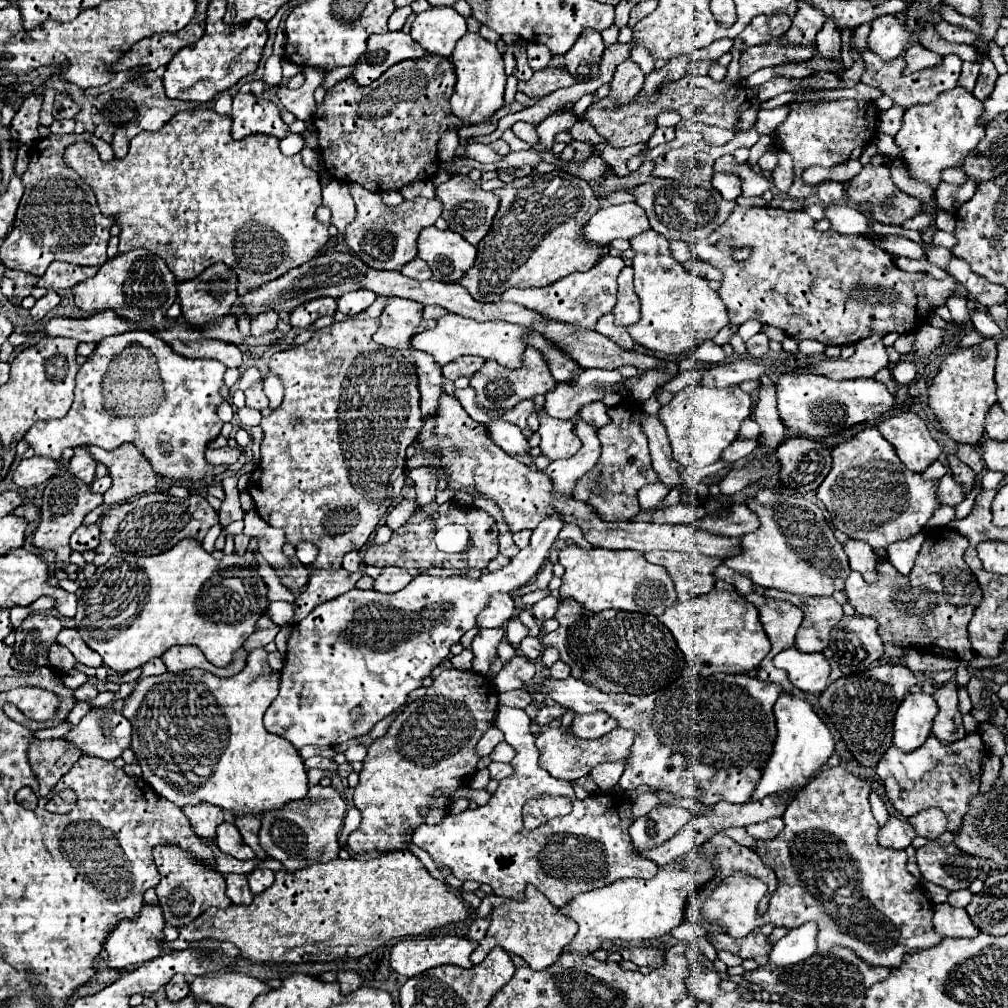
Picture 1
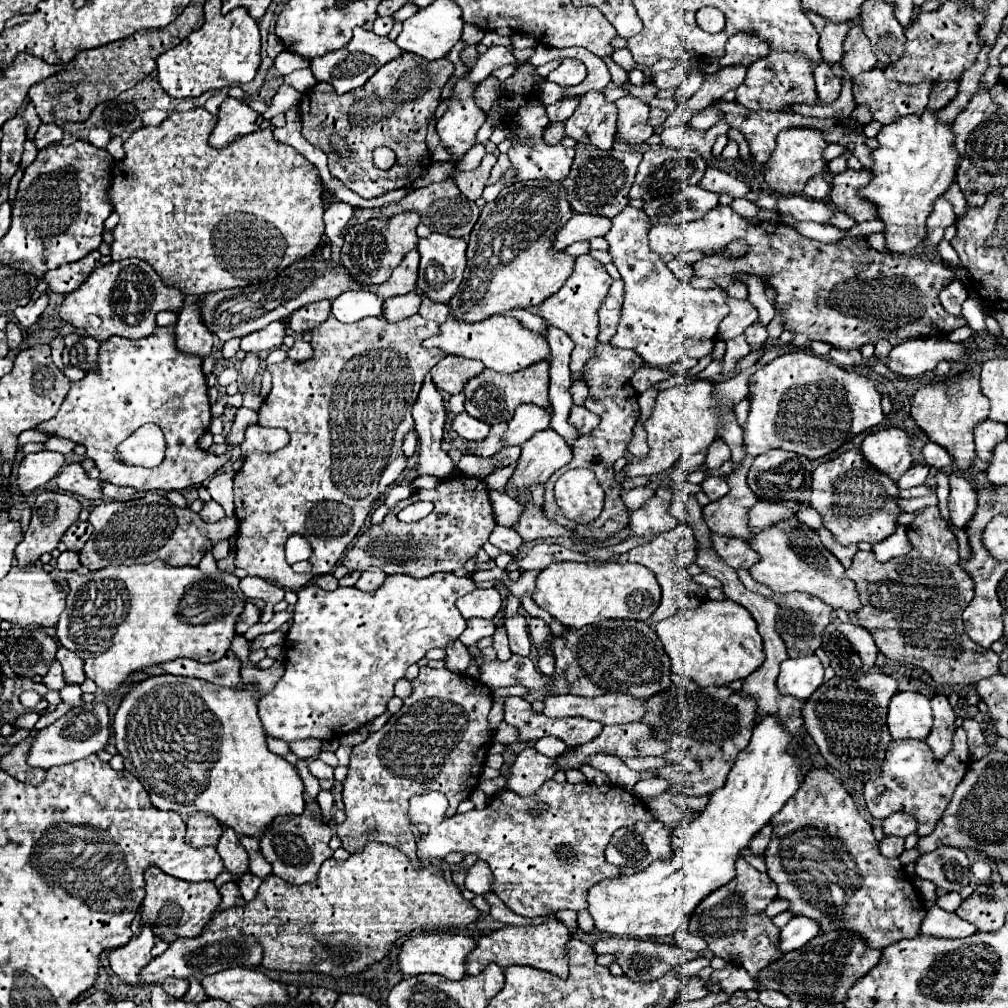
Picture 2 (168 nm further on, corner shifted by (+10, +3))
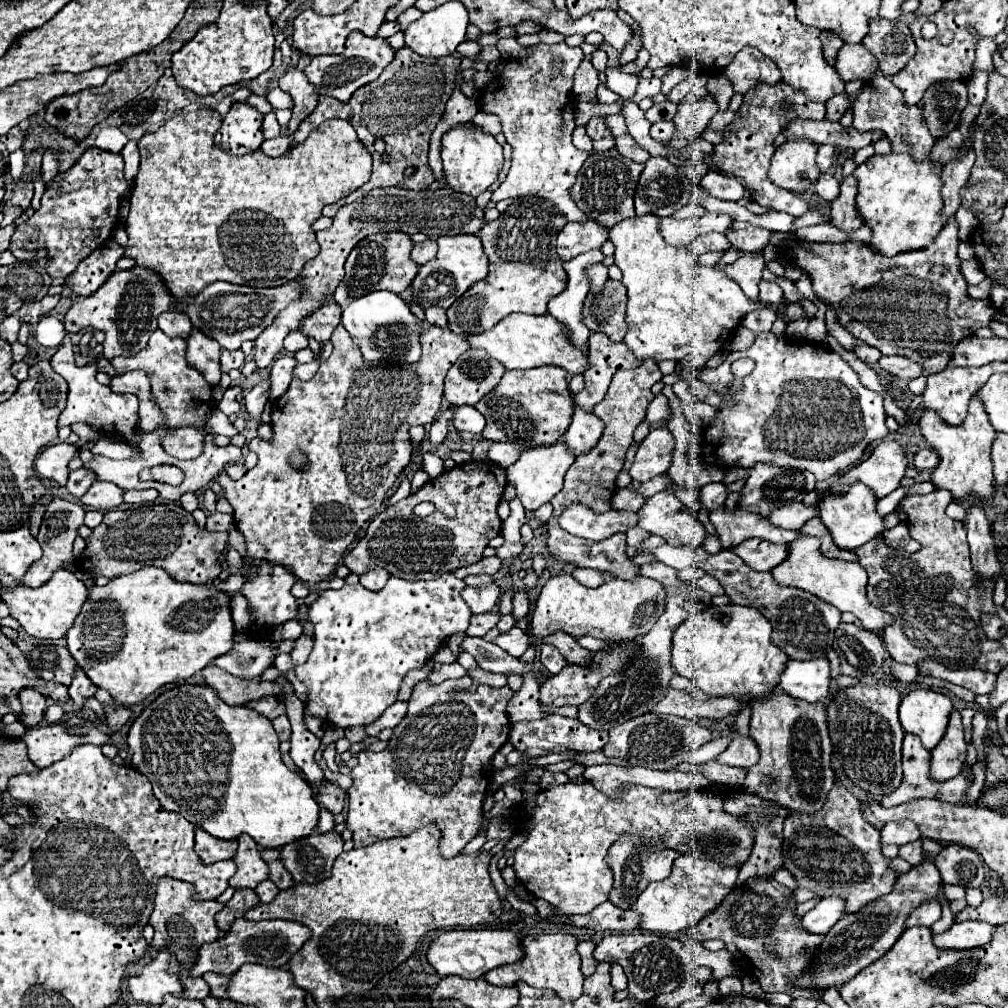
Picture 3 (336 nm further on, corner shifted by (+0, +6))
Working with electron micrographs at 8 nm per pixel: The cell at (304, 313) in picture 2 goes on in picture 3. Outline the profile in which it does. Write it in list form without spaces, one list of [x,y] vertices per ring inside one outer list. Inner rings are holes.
[[[328,302],[326,306],[318,308],[314,314],[310,314],[304,324],[302,324],[302,332],[310,338],[314,338],[316,342],[324,344],[330,340],[334,328],[340,324],[340,316],[342,316],[342,310],[338,304],[334,302]]]

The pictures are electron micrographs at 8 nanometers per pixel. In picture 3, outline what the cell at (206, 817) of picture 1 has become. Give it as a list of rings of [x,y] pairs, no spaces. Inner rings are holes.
[[[202,828],[196,830],[196,854],[200,856],[202,864],[230,860],[236,854],[236,848],[238,848],[236,840],[218,840],[204,832]]]

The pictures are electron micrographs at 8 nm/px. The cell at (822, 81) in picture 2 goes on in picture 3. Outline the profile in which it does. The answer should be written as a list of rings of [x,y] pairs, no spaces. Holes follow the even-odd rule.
[[[838,94],[838,96],[830,98],[826,102],[826,120],[838,122],[844,116],[844,112],[848,110],[848,106],[850,106],[850,100],[846,94]]]

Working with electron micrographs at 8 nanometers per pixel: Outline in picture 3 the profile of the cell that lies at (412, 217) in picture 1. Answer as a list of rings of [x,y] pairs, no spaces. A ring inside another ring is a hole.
[[[402,232],[374,234],[374,236],[366,236],[362,242],[358,242],[346,260],[344,284],[348,288],[350,298],[364,296],[374,290],[390,290],[390,292],[402,294],[412,284],[412,280],[418,272],[418,264],[410,258],[412,246],[414,244],[412,244],[410,236],[406,236]]]

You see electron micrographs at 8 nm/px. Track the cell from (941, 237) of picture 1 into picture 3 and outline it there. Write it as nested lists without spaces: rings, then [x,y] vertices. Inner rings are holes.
[[[962,260],[960,272],[968,284],[980,284],[986,278],[982,266],[976,260]]]

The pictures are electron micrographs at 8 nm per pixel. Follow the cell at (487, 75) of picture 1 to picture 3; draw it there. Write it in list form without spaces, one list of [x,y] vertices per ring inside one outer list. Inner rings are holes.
[[[458,124],[442,136],[442,170],[450,190],[476,198],[496,182],[498,172],[502,170],[502,146],[494,136],[480,128],[472,124]]]

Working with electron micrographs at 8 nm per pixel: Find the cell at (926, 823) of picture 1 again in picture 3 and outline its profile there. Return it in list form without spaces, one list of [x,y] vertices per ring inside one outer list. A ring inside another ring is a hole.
[[[900,820],[900,822],[888,822],[880,832],[880,840],[882,840],[882,844],[902,846],[906,842],[920,840],[920,834],[918,834],[918,828],[914,822]]]

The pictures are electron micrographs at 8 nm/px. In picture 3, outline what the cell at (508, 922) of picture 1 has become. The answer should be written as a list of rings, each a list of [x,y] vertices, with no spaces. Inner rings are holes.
[[[542,934],[524,938],[524,958],[516,964],[490,970],[484,978],[494,986],[516,986],[520,980],[534,988],[550,988],[566,1002],[582,996],[584,976],[580,972],[580,954],[576,952],[576,938],[570,934]]]

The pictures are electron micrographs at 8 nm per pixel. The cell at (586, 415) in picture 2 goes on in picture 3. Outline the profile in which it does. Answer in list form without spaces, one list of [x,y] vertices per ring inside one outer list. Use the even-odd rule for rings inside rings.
[[[576,408],[572,422],[570,422],[568,430],[564,432],[562,440],[574,456],[582,456],[598,444],[602,432],[604,432],[604,422],[598,416],[588,414],[582,408]]]

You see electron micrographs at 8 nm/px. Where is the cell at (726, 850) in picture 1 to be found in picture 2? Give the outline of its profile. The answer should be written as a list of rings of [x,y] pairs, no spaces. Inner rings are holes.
[[[742,857],[736,859],[736,877],[724,887],[712,891],[704,897],[696,911],[688,919],[688,931],[702,937],[708,943],[708,949],[722,959],[730,959],[736,965],[742,965],[750,975],[758,975],[762,967],[782,957],[778,943],[778,927],[764,915],[764,909],[770,901],[776,899],[776,883],[766,873],[760,873],[748,865]]]

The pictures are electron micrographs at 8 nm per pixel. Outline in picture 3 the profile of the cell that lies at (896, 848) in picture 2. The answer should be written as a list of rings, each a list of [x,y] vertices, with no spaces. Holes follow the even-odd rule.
[[[910,842],[900,846],[900,858],[910,862],[912,866],[918,866],[922,862],[922,842]]]

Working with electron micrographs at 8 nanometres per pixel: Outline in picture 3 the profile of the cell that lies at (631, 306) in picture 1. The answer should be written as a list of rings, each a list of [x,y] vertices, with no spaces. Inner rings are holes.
[[[608,280],[602,288],[600,294],[594,296],[592,304],[588,306],[588,296],[586,296],[586,304],[582,308],[582,322],[586,324],[586,328],[590,332],[602,332],[606,334],[610,340],[614,342],[622,342],[624,340],[624,334],[626,334],[626,322],[624,322],[624,316],[626,316],[626,288],[622,282],[618,280]]]

